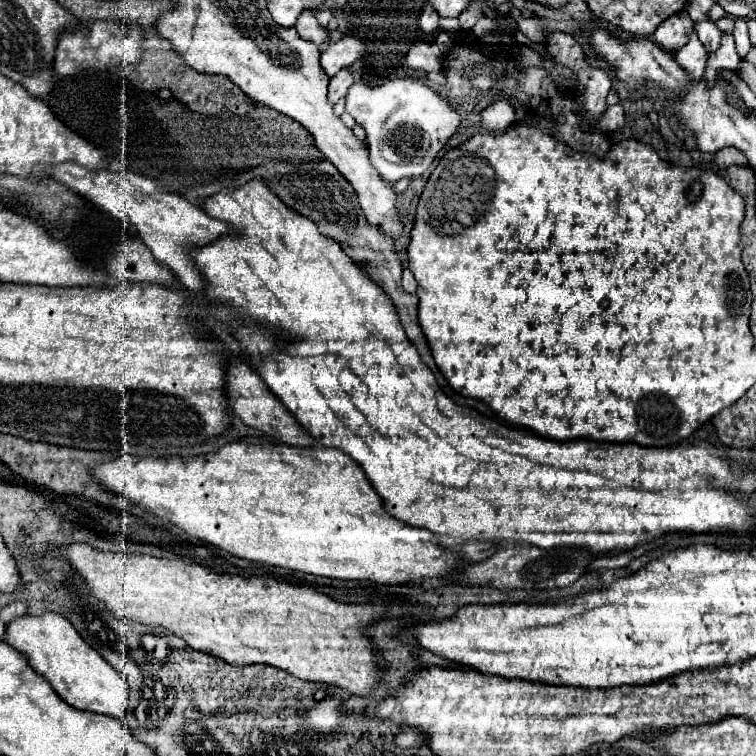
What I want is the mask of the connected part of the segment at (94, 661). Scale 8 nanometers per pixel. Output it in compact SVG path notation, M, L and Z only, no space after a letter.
M44 612L40 616L18 616L6 624L4 640L22 652L32 668L42 674L56 694L70 706L86 712L122 718L128 708L128 684L104 658L92 650L64 616Z

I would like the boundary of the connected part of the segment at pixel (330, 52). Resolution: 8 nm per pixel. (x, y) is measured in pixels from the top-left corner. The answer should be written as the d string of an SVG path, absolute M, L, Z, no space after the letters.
M344 36L336 42L332 42L322 54L320 54L320 66L328 76L334 76L340 68L346 68L354 64L364 54L362 40L354 36Z

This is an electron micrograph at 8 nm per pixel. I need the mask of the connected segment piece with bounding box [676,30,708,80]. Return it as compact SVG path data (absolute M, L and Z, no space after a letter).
M696 30L690 34L688 44L676 52L676 60L680 66L684 66L688 70L688 74L692 78L696 78L696 80L702 78L704 68L706 68L706 60L708 60L708 52L702 46L702 42L698 40Z

